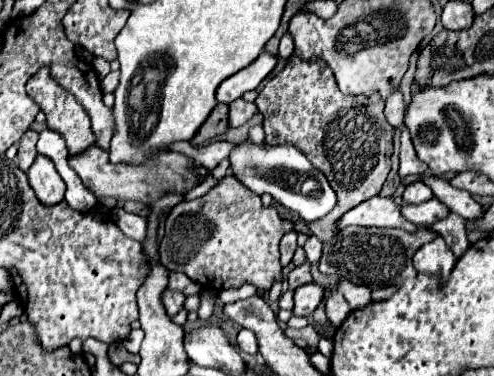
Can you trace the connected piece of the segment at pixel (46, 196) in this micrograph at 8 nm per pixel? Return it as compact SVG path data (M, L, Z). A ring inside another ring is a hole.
M37 156L35 164L27 170L29 184L45 206L59 204L65 196L65 182L47 156Z

